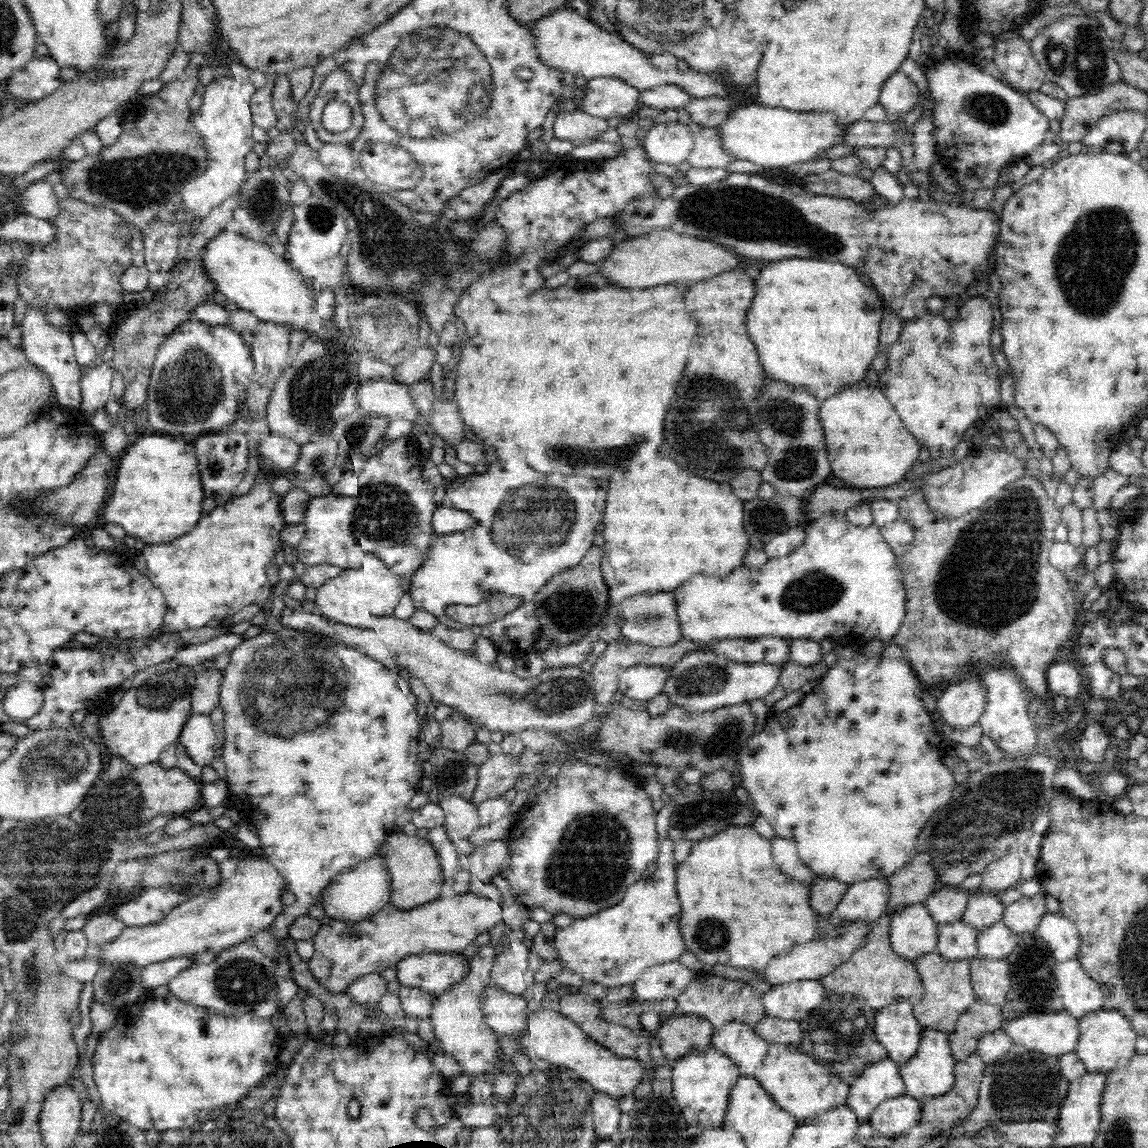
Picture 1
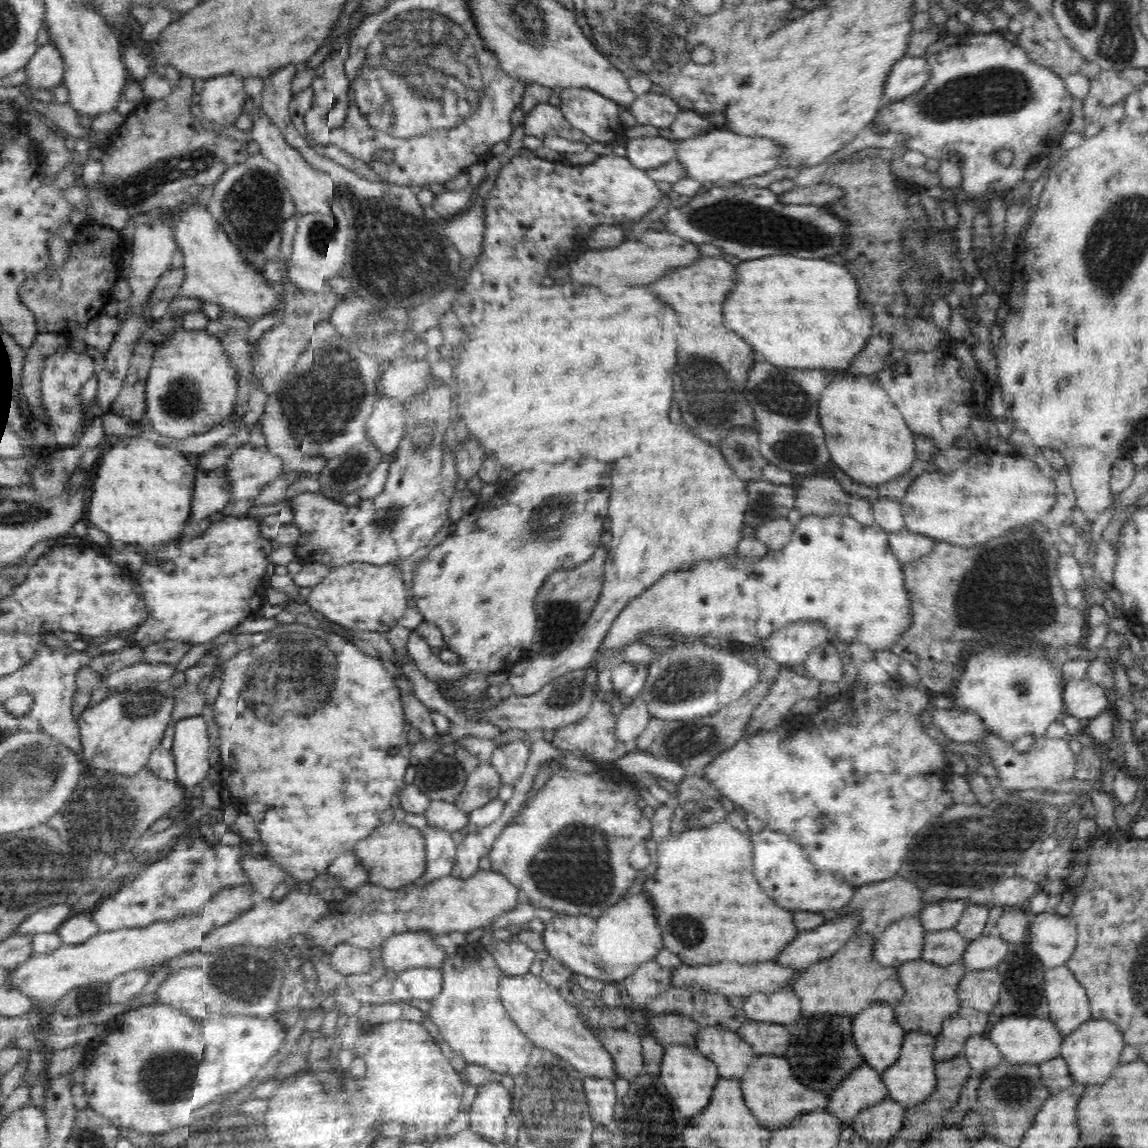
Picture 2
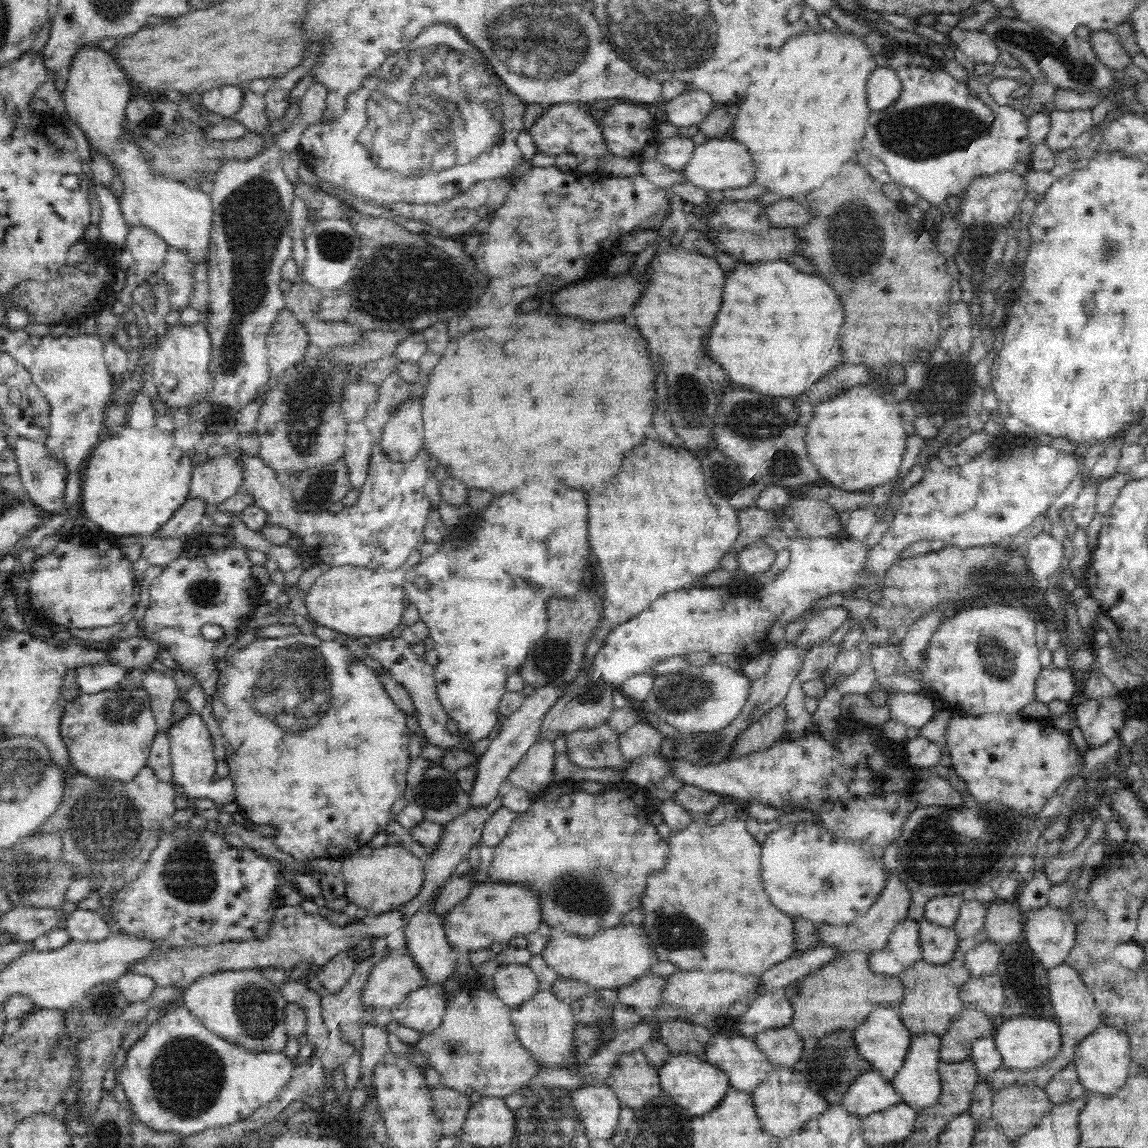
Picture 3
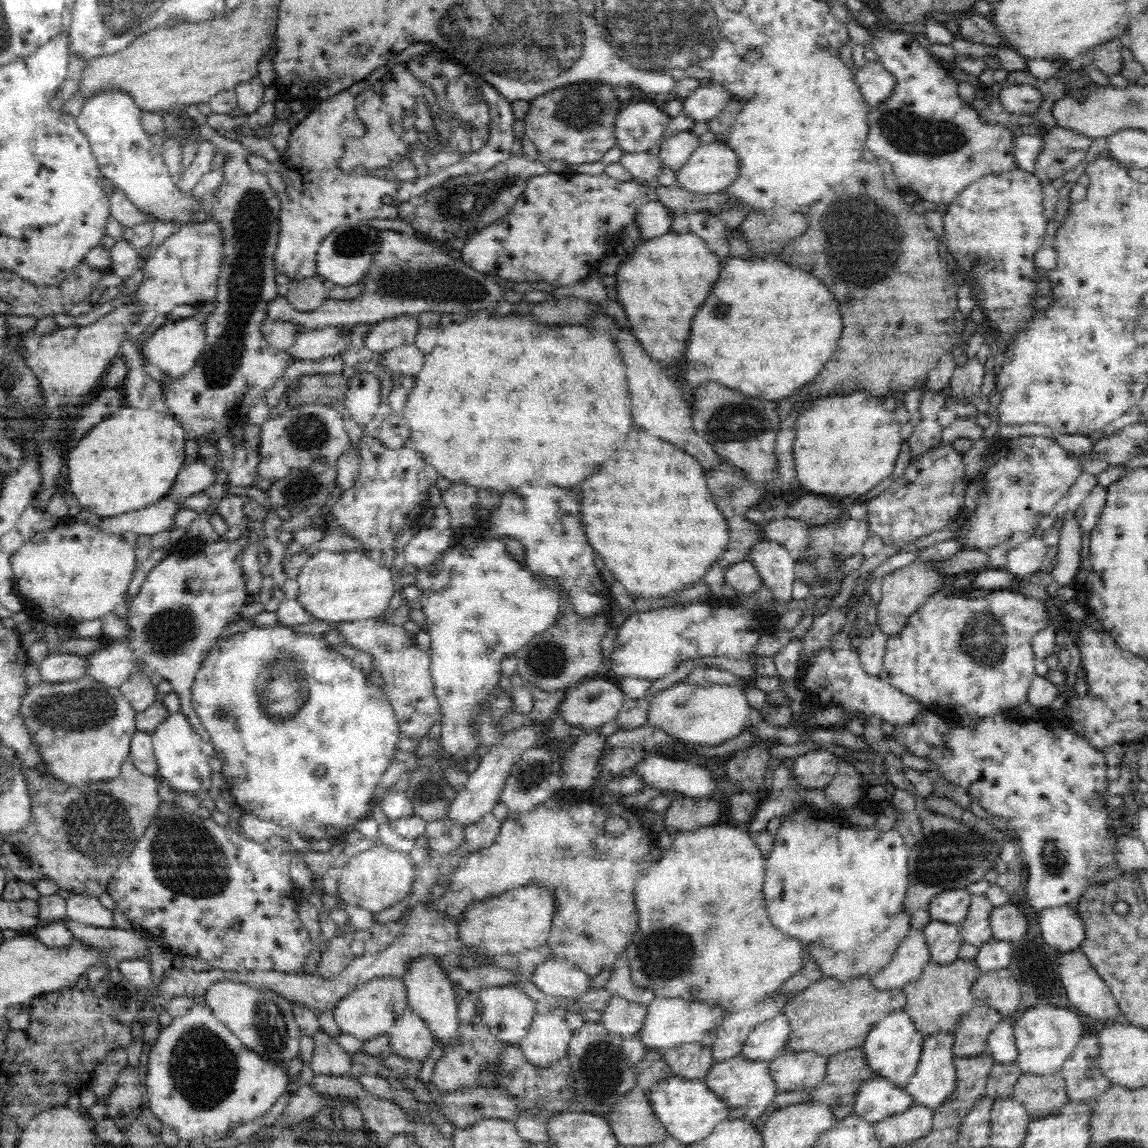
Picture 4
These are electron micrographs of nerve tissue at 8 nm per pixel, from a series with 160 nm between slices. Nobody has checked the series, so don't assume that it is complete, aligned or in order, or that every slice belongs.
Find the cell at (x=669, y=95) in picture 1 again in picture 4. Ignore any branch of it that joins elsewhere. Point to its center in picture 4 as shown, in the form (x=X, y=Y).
(x=706, y=102)

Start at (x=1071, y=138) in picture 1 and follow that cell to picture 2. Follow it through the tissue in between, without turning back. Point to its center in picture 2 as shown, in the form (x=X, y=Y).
(x=1108, y=88)

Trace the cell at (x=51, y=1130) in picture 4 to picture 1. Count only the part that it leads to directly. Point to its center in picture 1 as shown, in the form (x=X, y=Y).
(x=60, y=1118)

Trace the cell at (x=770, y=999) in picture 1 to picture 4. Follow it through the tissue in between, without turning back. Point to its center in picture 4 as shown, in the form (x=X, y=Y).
(x=767, y=1040)

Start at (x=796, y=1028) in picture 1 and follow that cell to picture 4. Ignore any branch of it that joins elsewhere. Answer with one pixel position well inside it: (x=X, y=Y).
(x=800, y=1072)

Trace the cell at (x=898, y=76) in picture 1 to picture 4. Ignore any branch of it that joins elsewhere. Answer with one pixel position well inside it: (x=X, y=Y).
(x=877, y=83)

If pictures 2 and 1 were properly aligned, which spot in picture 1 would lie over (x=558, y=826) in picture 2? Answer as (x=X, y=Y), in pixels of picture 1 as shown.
(x=566, y=831)

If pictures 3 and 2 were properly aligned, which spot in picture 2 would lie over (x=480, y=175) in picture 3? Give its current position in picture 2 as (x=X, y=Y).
(x=467, y=152)

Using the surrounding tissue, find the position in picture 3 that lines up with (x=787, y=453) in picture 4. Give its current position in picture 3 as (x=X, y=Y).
(x=790, y=441)

